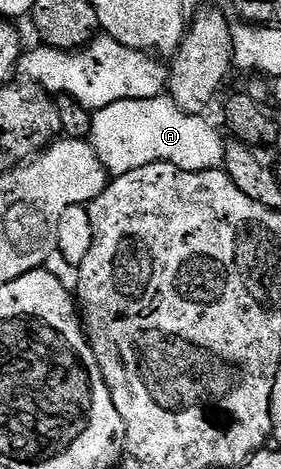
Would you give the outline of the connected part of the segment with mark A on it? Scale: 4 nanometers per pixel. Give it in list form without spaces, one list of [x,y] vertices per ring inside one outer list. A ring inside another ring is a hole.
[[[166,94],[147,100],[112,102],[112,106],[104,106],[93,113],[88,143],[94,147],[111,177],[123,176],[128,174],[128,170],[136,170],[140,166],[156,162],[168,162],[180,170],[193,172],[222,168],[226,158],[226,144],[221,134],[206,119],[205,115],[193,116],[180,110],[180,106],[176,106],[176,102]]]

